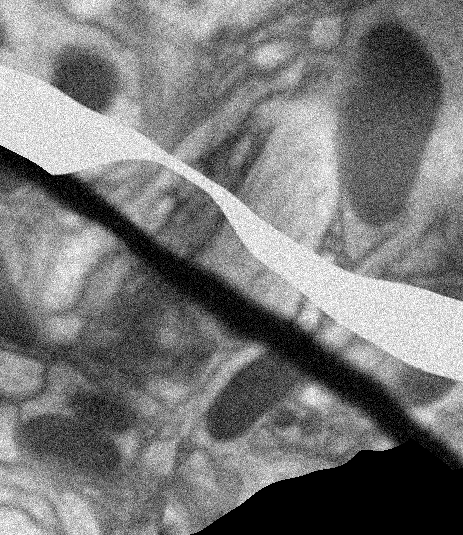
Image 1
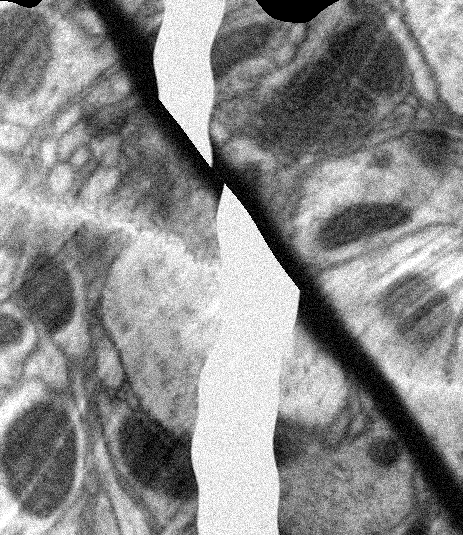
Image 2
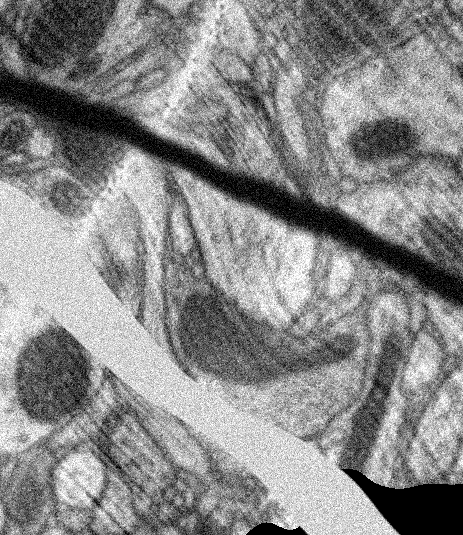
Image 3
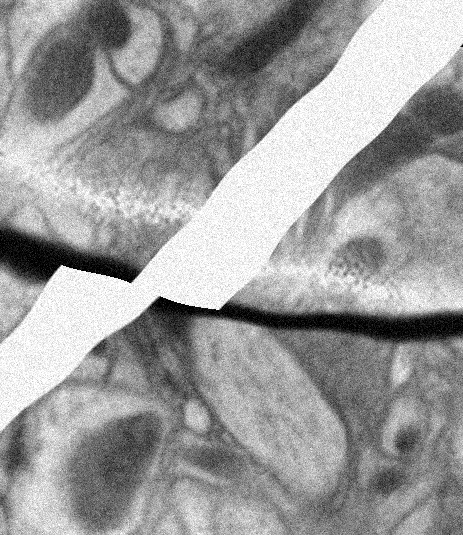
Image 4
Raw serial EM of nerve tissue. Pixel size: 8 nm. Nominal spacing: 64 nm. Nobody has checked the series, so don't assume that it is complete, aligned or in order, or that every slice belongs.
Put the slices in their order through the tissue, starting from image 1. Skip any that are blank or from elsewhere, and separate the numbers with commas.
1, 3, 2, 4

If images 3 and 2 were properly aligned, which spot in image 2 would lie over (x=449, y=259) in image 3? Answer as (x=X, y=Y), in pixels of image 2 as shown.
(x=409, y=320)

